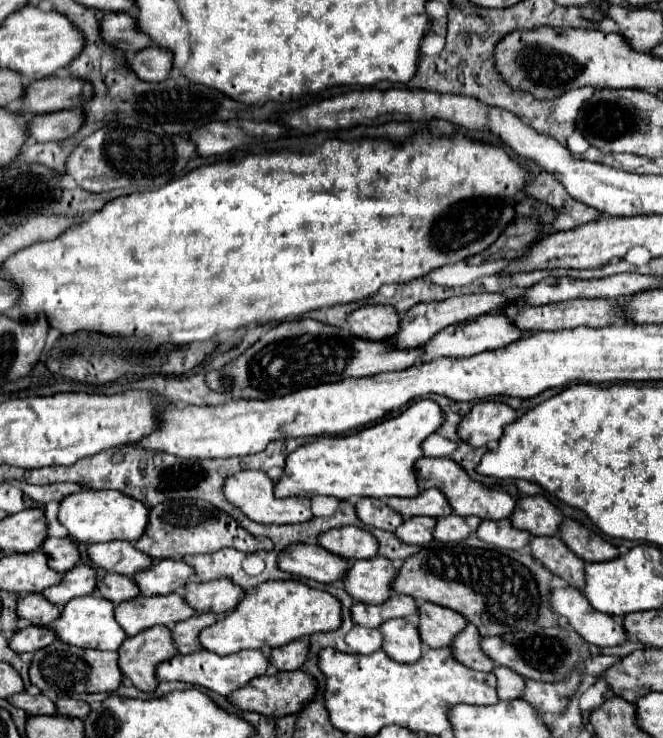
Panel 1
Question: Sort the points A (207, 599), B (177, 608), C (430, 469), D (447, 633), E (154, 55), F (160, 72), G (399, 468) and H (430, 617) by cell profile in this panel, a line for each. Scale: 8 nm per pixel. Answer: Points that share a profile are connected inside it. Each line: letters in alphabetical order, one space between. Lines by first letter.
A
B
C
D H
E F
G

